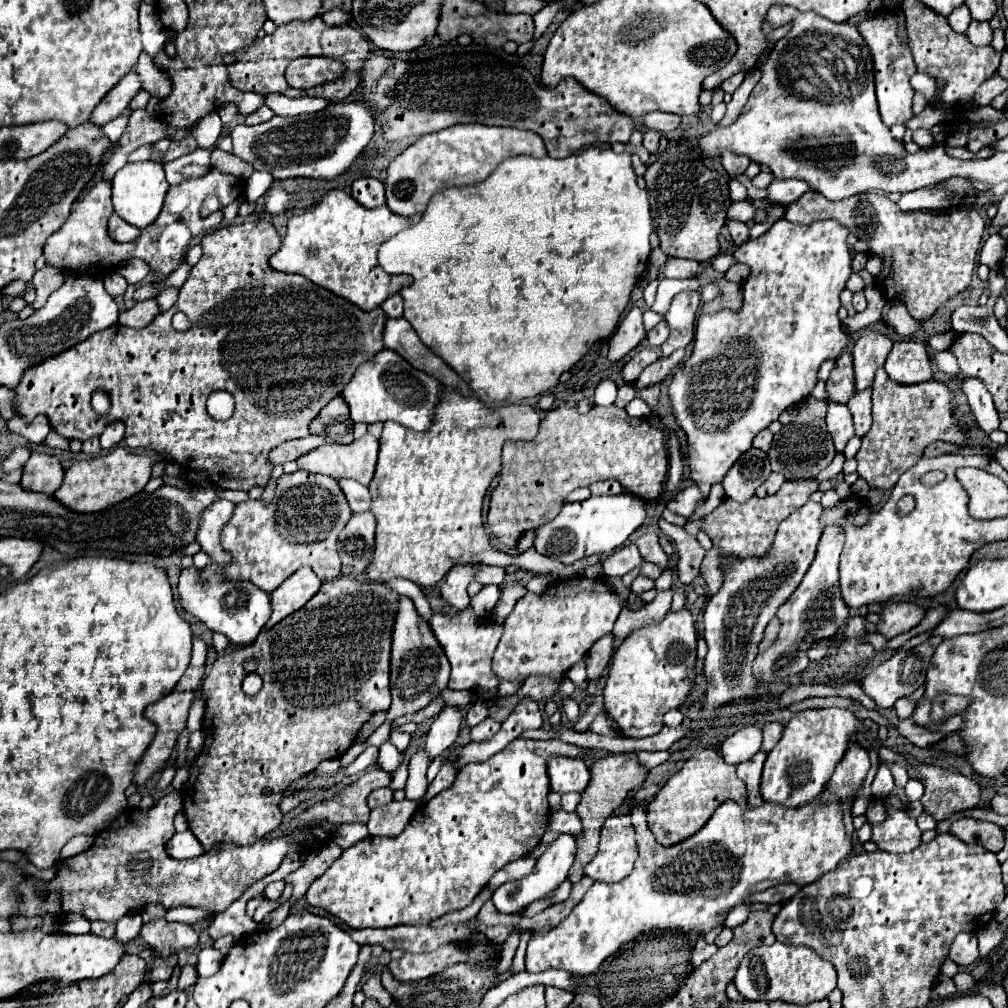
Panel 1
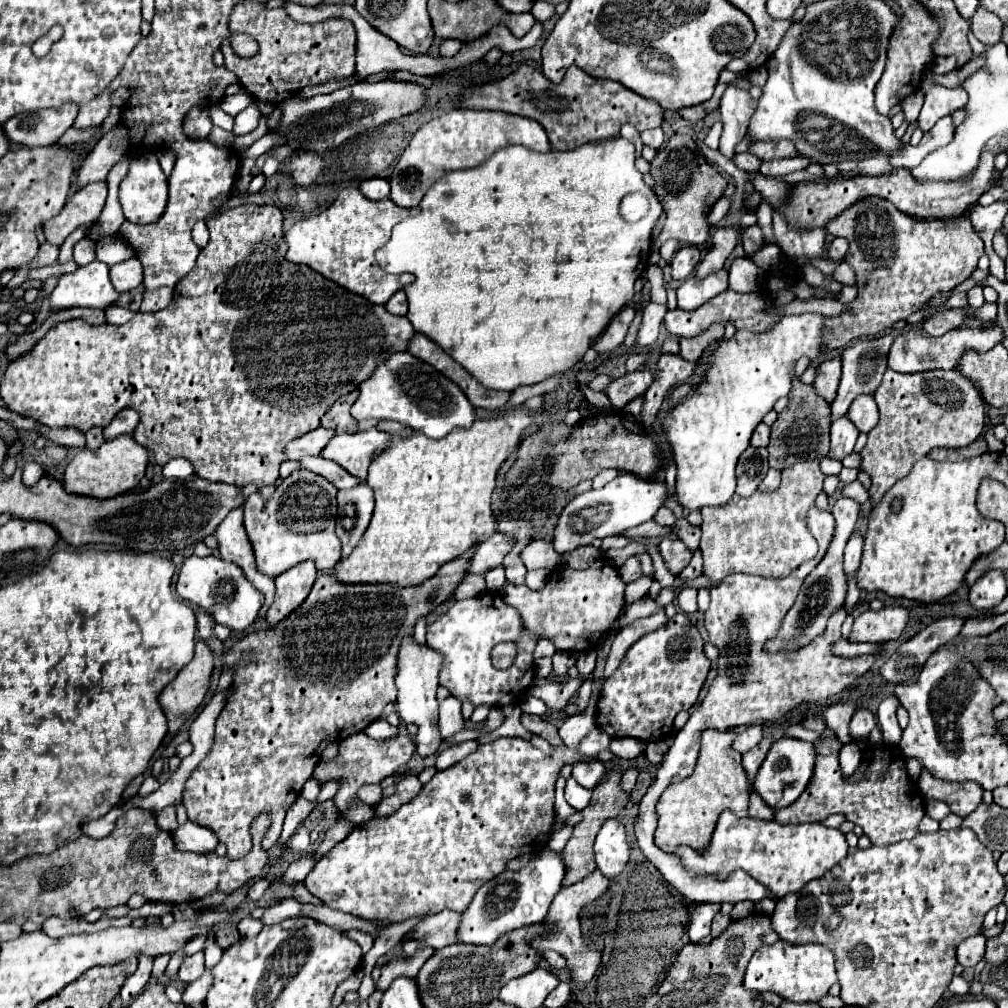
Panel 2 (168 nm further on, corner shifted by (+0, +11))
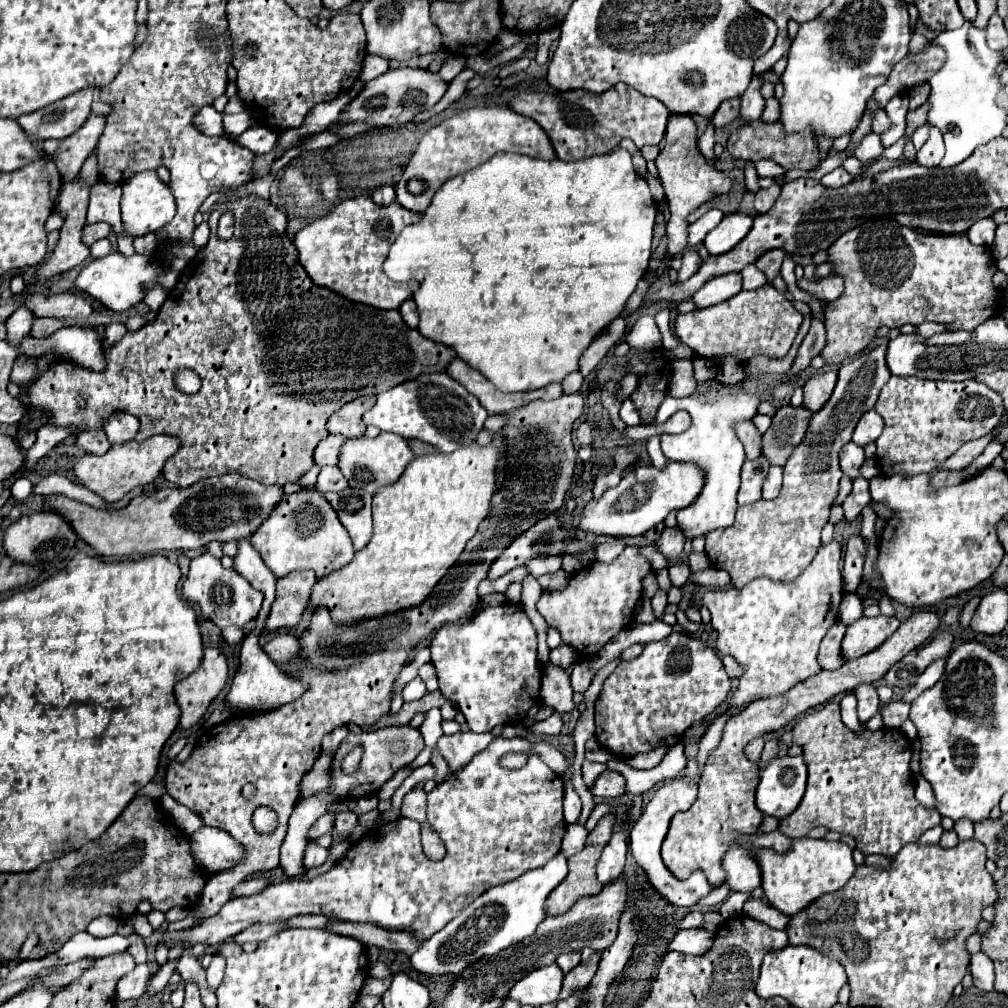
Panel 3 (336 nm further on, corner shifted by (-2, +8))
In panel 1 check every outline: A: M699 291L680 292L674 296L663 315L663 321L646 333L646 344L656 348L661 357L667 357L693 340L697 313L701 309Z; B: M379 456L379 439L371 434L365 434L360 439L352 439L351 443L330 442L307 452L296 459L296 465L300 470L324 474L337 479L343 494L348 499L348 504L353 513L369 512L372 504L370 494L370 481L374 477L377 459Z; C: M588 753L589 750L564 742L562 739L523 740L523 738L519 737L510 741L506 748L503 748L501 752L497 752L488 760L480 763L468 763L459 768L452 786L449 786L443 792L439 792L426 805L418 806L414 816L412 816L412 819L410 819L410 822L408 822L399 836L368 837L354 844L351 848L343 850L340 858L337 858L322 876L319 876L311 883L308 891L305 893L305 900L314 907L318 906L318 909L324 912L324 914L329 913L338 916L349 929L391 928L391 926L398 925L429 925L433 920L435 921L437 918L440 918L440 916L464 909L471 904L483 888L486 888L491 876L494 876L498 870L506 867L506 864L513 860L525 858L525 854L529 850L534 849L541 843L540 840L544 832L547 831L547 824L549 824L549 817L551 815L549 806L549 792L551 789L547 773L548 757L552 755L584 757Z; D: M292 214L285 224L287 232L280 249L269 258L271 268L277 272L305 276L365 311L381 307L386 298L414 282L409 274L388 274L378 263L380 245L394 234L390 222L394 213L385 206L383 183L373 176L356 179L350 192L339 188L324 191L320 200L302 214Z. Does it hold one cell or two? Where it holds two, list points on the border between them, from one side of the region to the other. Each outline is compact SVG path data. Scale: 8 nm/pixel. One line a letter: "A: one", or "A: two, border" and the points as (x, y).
A: two, border (663, 321), (667, 326), (668, 335), (657, 349)
B: two, border (337, 479), (348, 477), (356, 479), (366, 486)
C: one
D: two, border (350, 192), (363, 206), (371, 208), (384, 205)

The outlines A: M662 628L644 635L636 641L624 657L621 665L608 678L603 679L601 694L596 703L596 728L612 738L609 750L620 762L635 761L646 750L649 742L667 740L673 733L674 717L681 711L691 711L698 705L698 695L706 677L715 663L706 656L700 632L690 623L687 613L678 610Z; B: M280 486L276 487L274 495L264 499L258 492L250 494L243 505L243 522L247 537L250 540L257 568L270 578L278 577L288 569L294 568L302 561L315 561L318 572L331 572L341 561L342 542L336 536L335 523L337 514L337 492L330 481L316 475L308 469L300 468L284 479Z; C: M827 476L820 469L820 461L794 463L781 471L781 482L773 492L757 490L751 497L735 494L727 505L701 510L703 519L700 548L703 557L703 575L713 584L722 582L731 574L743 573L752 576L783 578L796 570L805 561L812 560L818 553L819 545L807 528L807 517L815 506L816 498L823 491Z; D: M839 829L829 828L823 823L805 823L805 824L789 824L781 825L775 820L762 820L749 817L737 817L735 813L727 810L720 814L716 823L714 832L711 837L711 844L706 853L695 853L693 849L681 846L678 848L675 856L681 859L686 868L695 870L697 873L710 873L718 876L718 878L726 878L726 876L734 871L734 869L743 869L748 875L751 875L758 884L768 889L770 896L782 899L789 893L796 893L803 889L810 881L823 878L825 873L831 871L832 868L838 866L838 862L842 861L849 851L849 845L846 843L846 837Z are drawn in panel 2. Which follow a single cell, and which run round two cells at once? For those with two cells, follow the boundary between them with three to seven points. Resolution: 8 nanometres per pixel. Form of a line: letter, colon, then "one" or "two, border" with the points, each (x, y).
A: two, border (612, 739), (632, 737), (646, 743)
B: one
C: one
D: one

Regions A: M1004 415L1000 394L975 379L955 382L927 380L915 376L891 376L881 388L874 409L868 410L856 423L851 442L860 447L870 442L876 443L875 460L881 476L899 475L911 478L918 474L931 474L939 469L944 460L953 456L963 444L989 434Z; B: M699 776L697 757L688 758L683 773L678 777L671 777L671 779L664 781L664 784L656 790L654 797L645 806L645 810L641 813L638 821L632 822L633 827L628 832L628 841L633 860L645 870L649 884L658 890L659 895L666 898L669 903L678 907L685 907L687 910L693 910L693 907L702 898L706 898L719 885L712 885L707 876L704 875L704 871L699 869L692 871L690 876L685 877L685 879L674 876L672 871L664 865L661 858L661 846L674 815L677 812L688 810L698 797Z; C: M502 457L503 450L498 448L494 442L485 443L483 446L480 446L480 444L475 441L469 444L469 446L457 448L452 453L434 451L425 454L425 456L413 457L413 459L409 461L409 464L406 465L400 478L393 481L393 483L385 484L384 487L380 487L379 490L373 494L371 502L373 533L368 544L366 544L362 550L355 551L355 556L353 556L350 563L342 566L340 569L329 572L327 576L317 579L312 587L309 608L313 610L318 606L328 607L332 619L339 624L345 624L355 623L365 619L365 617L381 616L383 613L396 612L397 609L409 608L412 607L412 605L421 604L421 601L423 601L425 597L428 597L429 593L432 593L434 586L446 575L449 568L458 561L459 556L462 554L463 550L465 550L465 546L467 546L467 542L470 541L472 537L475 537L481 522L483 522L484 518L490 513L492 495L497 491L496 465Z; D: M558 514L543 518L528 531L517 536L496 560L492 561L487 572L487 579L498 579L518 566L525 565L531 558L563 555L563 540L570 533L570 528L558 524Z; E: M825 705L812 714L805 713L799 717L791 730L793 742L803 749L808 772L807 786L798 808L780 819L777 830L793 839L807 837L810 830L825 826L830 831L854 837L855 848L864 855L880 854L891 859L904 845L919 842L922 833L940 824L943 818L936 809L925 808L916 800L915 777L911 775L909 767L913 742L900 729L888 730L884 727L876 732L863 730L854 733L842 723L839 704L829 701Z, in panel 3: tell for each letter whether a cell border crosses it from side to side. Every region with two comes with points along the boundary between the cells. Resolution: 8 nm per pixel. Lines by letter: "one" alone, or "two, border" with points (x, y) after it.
A: two, border (873, 410), (881, 417), (884, 423), (883, 429), (875, 441)
B: one
C: one
D: one
E: one

